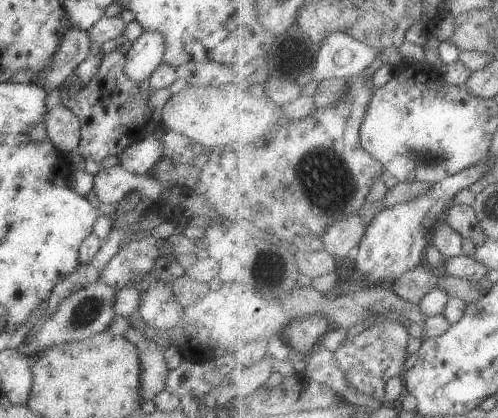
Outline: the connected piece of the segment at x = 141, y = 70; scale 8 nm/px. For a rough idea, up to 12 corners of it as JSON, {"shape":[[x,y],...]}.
{"shape":[[143,31],[125,52],[139,84],[162,64],[165,40]]}

